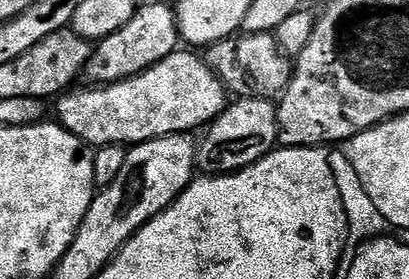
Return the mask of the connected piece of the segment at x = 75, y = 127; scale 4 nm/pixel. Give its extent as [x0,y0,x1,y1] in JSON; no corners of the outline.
[55,51,227,147]

